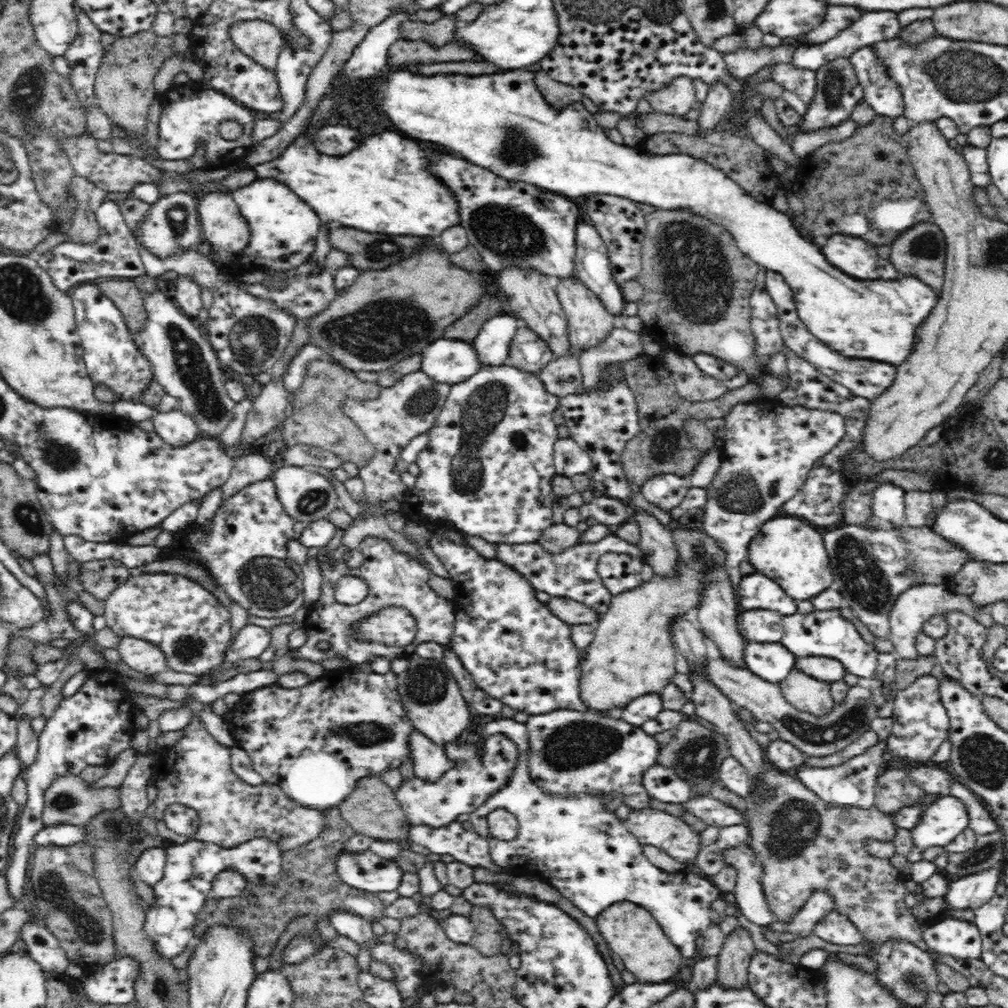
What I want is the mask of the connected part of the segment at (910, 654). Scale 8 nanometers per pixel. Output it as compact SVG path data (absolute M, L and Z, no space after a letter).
M916 584L914 587L908 588L907 591L901 592L897 598L892 610L890 611L889 621L891 632L889 638L894 644L894 654L897 658L918 660L920 654L916 651L916 638L923 630L923 626L928 619L938 617L938 612L947 613L948 611L960 611L970 617L974 617L976 621L982 623L985 627L994 626L996 623L990 614L990 604L980 606L976 604L969 596L962 594L954 594L947 589L946 584Z

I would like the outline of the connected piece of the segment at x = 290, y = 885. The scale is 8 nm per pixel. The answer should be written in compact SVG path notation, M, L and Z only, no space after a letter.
M338 808L327 810L328 814L321 812L325 816L325 823L320 835L300 847L281 851L279 880L271 883L250 882L236 897L206 899L194 926L195 936L200 938L200 934L204 934L204 931L212 926L212 922L249 922L252 930L256 930L256 954L262 957L274 953L276 946L281 946L280 936L287 932L293 923L303 918L312 918L315 924L324 920L332 926L334 914L348 912L371 924L384 922L384 918L388 918L384 902L371 892L350 888L349 884L340 878L336 870L336 860L343 850L343 844L356 832L341 817Z

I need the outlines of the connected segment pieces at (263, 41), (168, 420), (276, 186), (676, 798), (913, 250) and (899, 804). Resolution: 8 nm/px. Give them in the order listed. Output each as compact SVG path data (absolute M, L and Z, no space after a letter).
M240 20L230 26L234 45L261 64L266 70L275 70L283 42L278 27L264 20Z
M179 408L164 413L156 412L152 422L156 434L172 447L192 443L193 438L199 436L199 428L194 419Z
M258 178L250 186L242 186L232 192L232 198L236 198L239 210L244 210L245 221L248 222L250 231L249 246L244 250L230 252L232 264L226 264L228 274L240 274L248 270L261 270L264 274L272 269L284 272L285 270L296 269L300 265L312 264L312 254L316 254L316 242L320 242L320 218L292 194L286 186L280 186L280 182L272 182L272 178Z
M657 762L644 775L644 787L647 788L650 797L670 804L683 804L690 798L701 796L695 794L693 792L695 788L690 785L690 782L680 779L674 769L664 768Z
M932 221L924 222L923 225L912 226L906 230L896 242L890 244L890 261L896 267L901 276L910 276L920 279L931 286L936 295L941 294L940 290L944 282L944 260L945 260L945 235L942 230L933 224Z
M888 769L877 780L874 807L891 813L916 804L926 791L914 784L908 772L902 769Z

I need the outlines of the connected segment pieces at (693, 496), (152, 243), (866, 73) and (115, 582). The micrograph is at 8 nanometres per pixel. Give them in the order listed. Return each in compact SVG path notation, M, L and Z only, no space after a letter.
M690 487L683 501L670 510L672 520L686 529L703 529L705 504L708 502L706 495L705 488Z
M180 192L171 196L161 197L151 206L148 216L138 224L134 236L138 244L148 249L150 253L162 257L169 257L178 252L178 249L199 247L204 243L200 233L199 215L196 210L196 198L189 192Z
M871 45L856 50L849 59L863 88L863 100L874 109L874 112L892 119L903 115L905 106L899 84L891 80L883 70Z
M104 559L84 562L80 566L78 582L82 582L84 592L90 592L90 596L98 601L106 601L130 576L128 567L124 566L123 562Z

